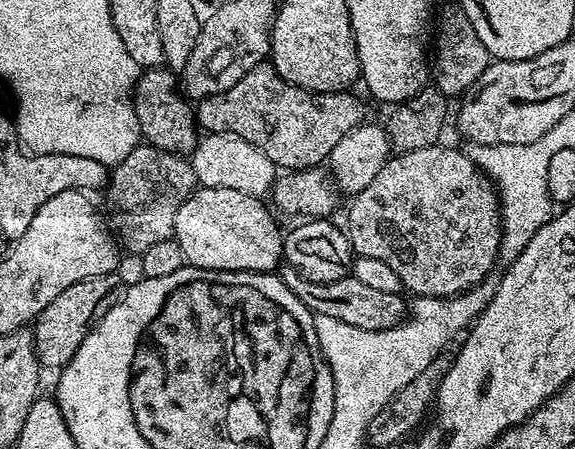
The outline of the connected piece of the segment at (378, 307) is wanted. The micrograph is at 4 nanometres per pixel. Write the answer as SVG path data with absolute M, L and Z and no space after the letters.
M287 266L279 269L278 275L298 298L316 316L322 314L346 322L346 326L358 326L358 330L386 330L398 326L406 319L403 295L400 292L389 294L383 290L373 290L351 274L338 278L334 282L310 282L302 278L293 268Z

